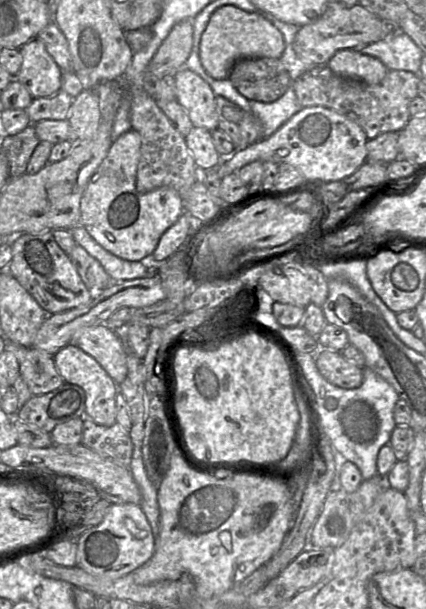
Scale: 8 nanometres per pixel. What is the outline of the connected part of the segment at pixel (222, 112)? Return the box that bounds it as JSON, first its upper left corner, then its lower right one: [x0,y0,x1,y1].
[216,96,263,150]

